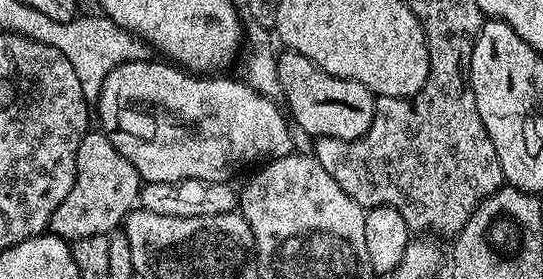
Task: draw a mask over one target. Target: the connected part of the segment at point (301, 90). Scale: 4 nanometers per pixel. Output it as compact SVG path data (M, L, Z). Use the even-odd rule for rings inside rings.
M289 50L278 52L278 74L285 107L288 112L290 107L289 115L293 123L297 127L299 124L310 138L323 136L355 140L366 133L368 126L372 126L376 97L360 82L328 74L317 68L311 60L304 58L304 54Z

